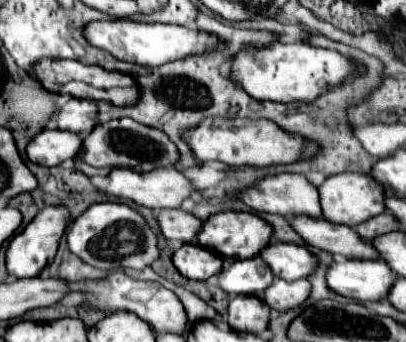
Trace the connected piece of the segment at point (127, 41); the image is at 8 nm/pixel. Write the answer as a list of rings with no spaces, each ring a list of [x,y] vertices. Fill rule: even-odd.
[[[93,20],[83,26],[83,38],[117,60],[133,62],[133,64],[145,64],[145,66],[159,66],[169,60],[185,58],[189,54],[199,54],[205,50],[213,50],[217,46],[217,38],[207,32],[189,30],[185,26],[173,26],[173,24],[145,24],[135,20]]]

